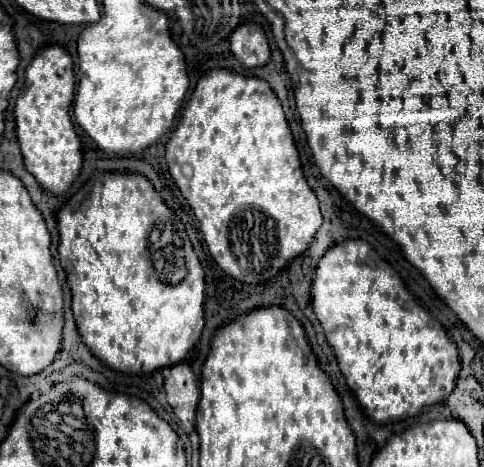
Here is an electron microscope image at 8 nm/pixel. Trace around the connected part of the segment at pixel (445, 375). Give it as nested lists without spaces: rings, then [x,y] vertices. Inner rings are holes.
[[[348,239],[324,253],[312,283],[312,309],[338,359],[338,367],[346,377],[348,387],[354,391],[364,413],[376,423],[420,415],[454,391],[460,373],[456,345],[448,339],[444,327],[414,301],[398,273],[366,241]]]

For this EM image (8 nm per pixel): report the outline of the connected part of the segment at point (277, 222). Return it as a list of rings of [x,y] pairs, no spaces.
[[[212,69],[206,73],[198,81],[166,143],[166,161],[176,187],[200,223],[200,231],[214,261],[230,277],[248,285],[264,283],[314,243],[322,225],[320,203],[302,173],[284,109],[264,79],[244,77],[228,69]]]

